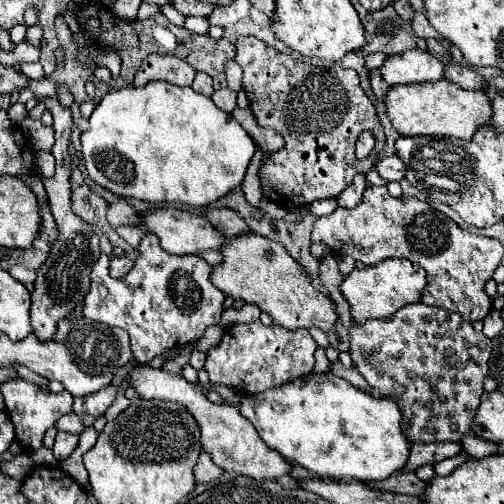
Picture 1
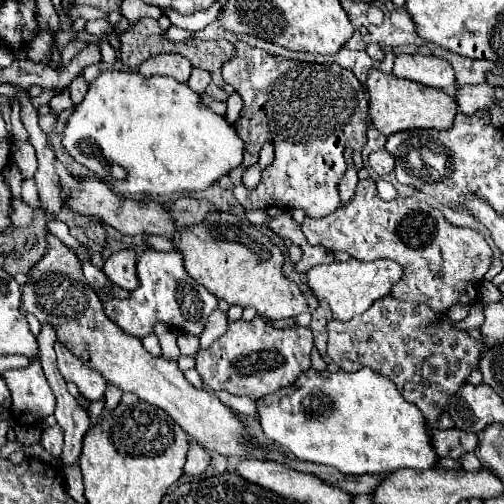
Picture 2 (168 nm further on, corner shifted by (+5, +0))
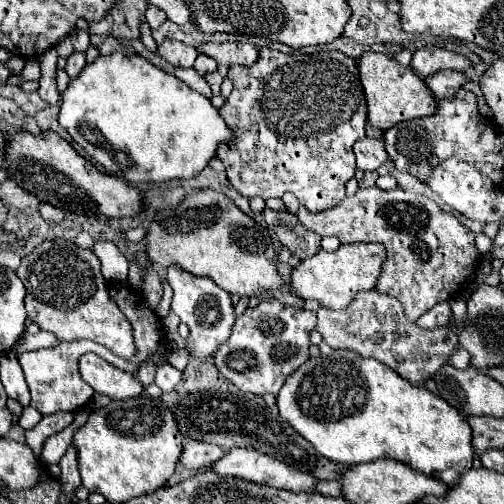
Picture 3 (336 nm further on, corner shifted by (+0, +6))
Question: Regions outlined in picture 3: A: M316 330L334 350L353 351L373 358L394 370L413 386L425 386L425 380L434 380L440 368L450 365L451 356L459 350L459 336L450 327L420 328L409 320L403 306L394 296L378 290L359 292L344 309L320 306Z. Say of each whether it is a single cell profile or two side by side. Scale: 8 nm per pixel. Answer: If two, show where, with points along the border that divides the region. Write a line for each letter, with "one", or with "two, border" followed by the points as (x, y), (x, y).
A: one

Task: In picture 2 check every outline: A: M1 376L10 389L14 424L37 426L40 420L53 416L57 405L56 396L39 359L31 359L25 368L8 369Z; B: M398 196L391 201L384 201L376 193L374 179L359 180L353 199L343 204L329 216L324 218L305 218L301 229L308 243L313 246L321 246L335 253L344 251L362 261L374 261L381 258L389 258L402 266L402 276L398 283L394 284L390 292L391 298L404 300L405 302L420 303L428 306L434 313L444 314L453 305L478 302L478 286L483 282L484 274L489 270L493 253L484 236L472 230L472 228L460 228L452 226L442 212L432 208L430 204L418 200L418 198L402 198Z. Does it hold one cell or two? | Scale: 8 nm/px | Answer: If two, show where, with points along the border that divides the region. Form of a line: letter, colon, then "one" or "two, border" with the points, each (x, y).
A: one
B: one

